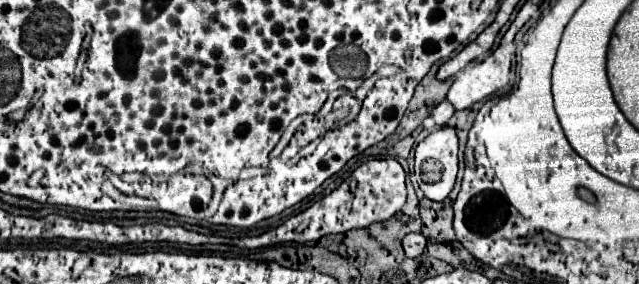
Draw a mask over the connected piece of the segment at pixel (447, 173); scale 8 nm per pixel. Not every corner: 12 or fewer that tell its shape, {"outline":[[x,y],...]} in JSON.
{"outline":[[442,126],[416,146],[420,190],[442,202],[458,172],[458,136]]}

